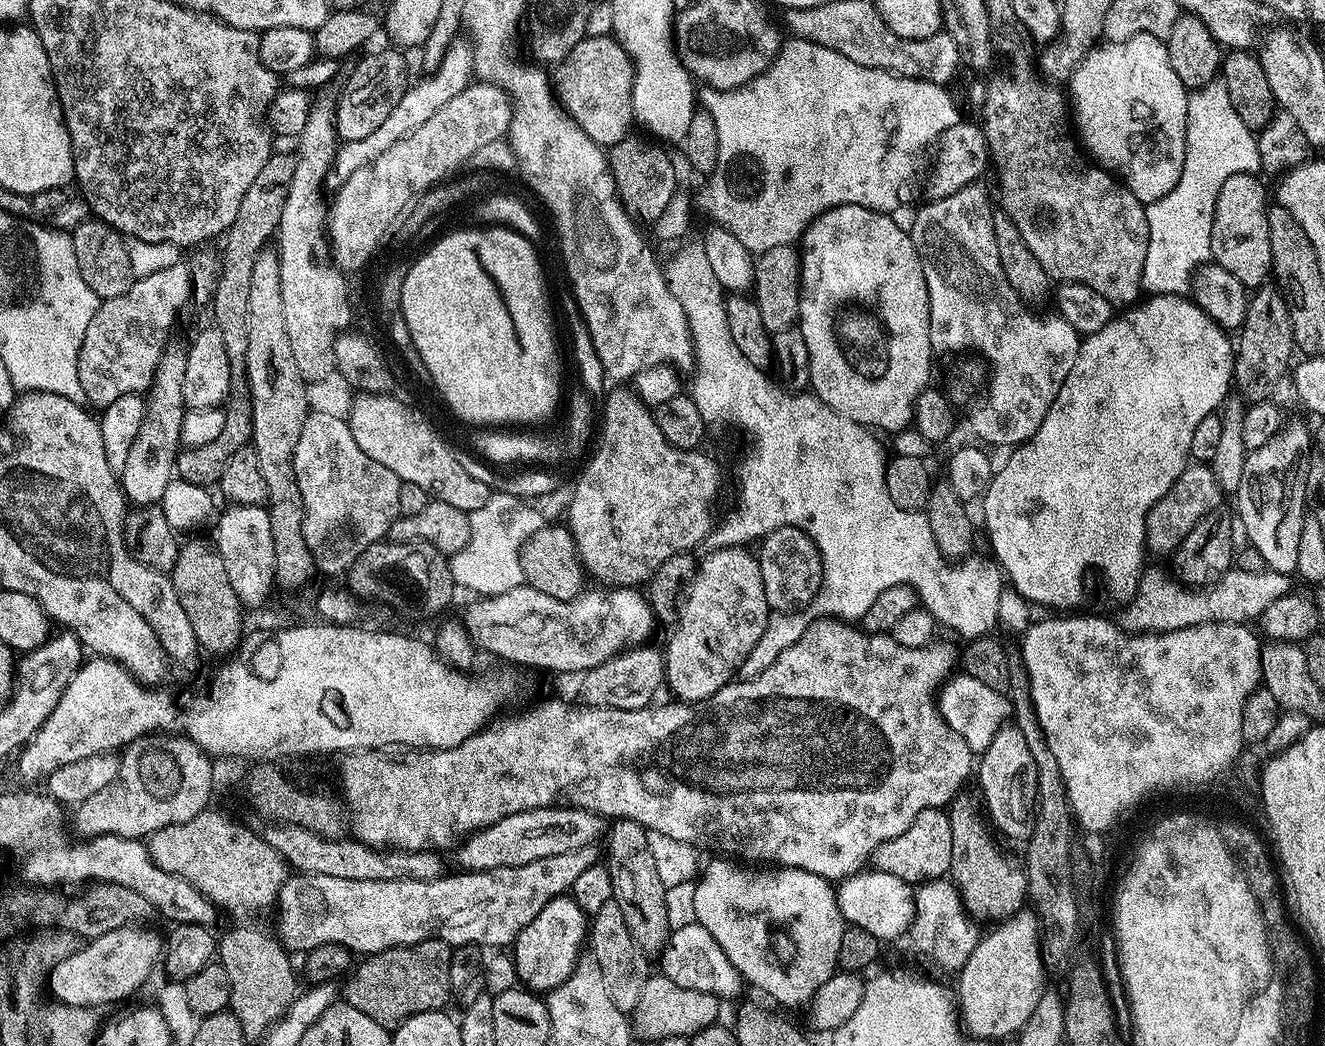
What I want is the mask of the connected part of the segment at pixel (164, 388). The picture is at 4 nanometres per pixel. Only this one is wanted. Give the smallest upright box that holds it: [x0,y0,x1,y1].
[118,363,186,505]

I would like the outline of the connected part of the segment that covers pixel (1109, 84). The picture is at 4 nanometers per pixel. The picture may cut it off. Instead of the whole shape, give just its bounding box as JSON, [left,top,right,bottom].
[1070,32,1190,206]

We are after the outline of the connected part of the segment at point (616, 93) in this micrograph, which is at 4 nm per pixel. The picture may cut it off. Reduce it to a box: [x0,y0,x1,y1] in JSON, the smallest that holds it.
[554,35,634,146]

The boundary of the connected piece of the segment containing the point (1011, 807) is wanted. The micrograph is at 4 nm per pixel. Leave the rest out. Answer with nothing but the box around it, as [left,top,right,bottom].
[978,722,1041,837]

